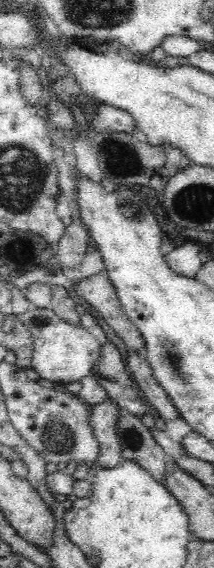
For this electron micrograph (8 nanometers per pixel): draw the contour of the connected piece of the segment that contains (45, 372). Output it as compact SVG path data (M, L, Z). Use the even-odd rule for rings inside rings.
M29 303L29 310L18 315L19 320L31 331L33 352L30 368L33 368L40 378L64 385L90 379L91 369L100 359L101 344L82 326L77 327L61 320L51 308L44 309Z

